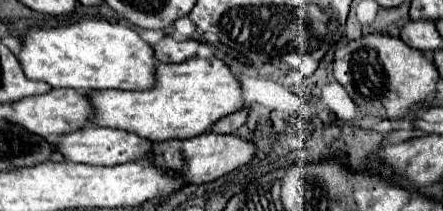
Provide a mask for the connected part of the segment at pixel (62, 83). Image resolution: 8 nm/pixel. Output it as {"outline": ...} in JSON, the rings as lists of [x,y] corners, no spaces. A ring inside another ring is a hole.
{"outline":[[[81,19],[63,27],[29,29],[21,41],[19,63],[29,79],[85,93],[93,89],[143,91],[151,89],[155,83],[155,57],[151,45],[133,29],[103,19]]]}

